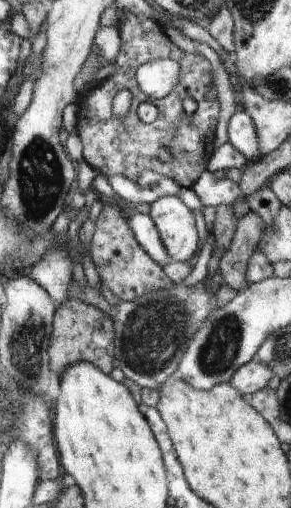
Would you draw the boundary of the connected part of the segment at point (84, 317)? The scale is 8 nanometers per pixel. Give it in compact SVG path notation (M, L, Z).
M70 296L65 302L57 306L55 327L52 331L52 343L49 343L48 357L51 360L51 369L57 379L74 364L80 362L91 363L105 375L113 369L113 323L107 313L94 305L81 302Z

